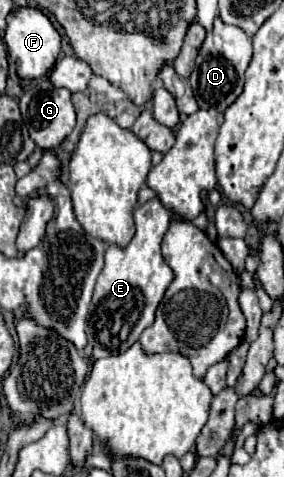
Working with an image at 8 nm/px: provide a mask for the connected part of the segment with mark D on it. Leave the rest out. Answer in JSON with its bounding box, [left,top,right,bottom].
[190,18,252,112]

